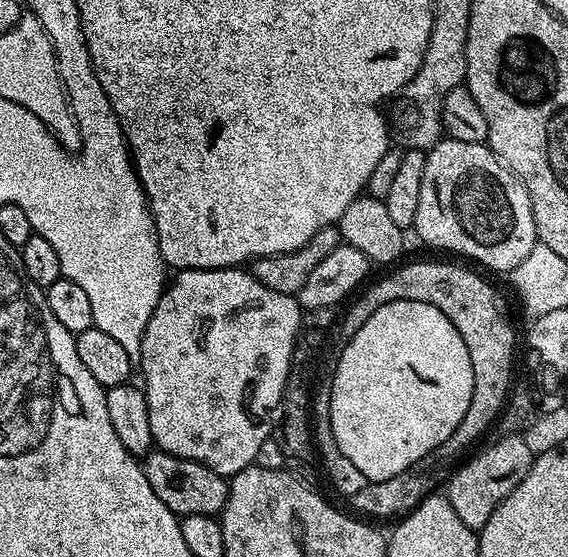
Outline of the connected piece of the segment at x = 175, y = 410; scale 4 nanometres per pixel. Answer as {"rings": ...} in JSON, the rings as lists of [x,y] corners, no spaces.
{"rings":[[[225,268],[222,270],[181,270],[177,278],[167,283],[162,297],[150,316],[150,324],[146,324],[146,332],[142,336],[142,348],[138,359],[138,370],[144,373],[142,389],[149,408],[150,432],[157,450],[165,450],[170,456],[178,456],[186,460],[194,460],[206,468],[225,476],[242,472],[242,468],[253,465],[258,448],[267,438],[273,437],[272,417],[277,417],[281,409],[284,386],[288,380],[288,372],[294,365],[294,351],[298,346],[298,335],[302,327],[302,307],[291,294],[273,292],[266,284],[258,284],[258,280],[244,268]]]}

